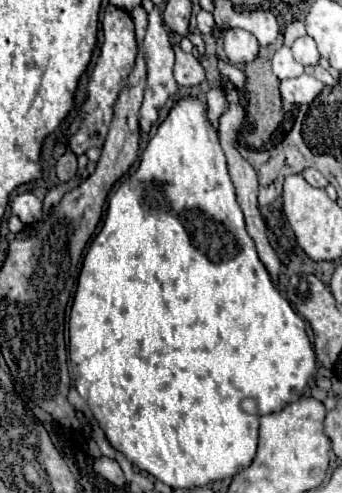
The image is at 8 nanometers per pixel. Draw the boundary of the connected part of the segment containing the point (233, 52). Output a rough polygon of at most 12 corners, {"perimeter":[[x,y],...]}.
{"perimeter":[[235,28],[225,34],[229,62],[257,58],[259,42],[251,32]]}

